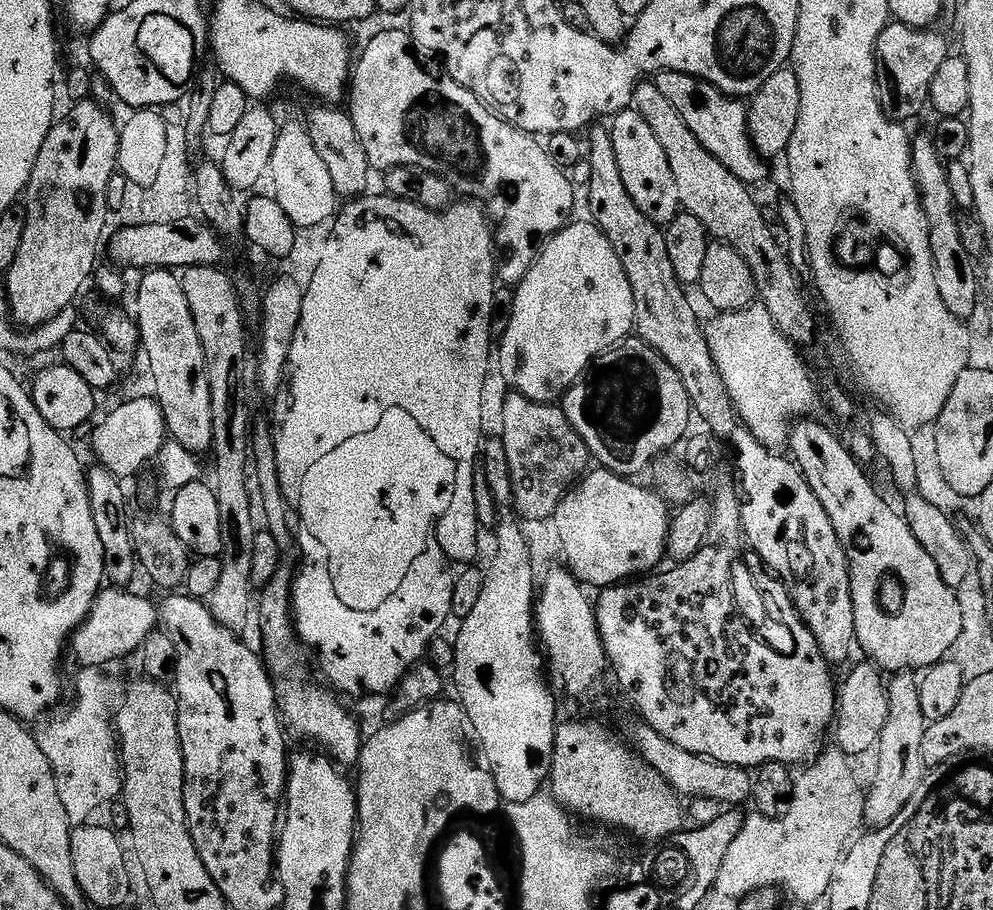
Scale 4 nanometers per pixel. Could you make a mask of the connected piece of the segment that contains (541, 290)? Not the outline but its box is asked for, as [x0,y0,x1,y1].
[498,223,636,405]

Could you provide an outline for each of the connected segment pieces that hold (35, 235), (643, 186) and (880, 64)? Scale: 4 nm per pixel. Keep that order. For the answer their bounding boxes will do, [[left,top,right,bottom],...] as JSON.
[[6,102,120,330],[610,110,682,226],[876,22,950,122]]

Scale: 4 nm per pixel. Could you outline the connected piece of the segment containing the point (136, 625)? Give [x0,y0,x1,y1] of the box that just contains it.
[70,587,160,669]

